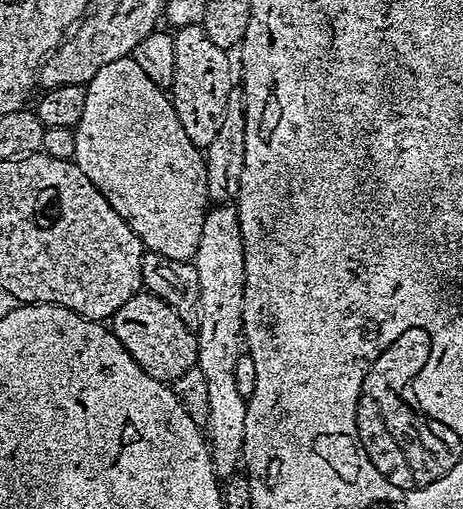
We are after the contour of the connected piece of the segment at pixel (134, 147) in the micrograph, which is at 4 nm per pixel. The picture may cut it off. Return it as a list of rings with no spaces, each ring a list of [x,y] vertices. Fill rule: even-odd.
[[[129,57],[110,61],[86,85],[86,109],[82,113],[76,132],[75,163],[90,177],[90,181],[110,201],[114,213],[134,229],[149,251],[157,251],[171,259],[191,260],[202,237],[202,221],[210,207],[206,189],[206,165],[201,148],[186,137],[182,121],[172,108],[165,88],[154,85],[142,68]]]

